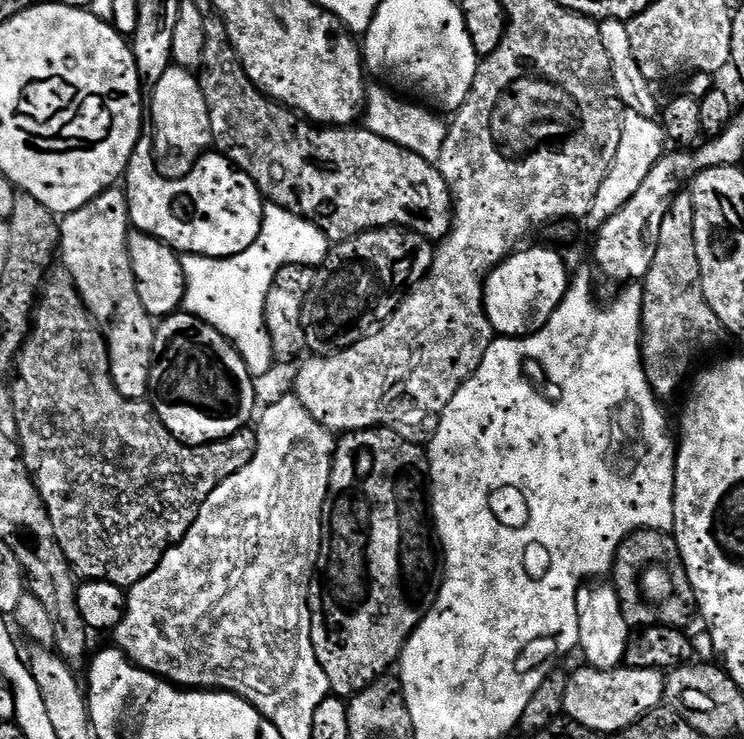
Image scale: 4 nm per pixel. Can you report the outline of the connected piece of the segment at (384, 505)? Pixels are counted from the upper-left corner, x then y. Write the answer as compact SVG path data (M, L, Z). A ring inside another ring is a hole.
M363 428L360 432L346 432L337 439L336 452L332 455L332 473L330 474L330 486L328 487L328 503L324 506L324 539L320 546L320 556L316 560L316 574L312 582L312 589L308 592L308 605L312 611L312 641L314 642L314 654L318 658L318 662L322 666L322 670L326 670L326 678L328 679L328 687L331 695L341 698L351 698L360 693L366 686L370 686L376 681L378 676L383 676L389 671L388 668L397 663L400 659L400 652L406 646L406 642L410 638L410 634L414 634L414 630L422 622L422 618L434 606L437 594L440 593L440 587L444 581L444 554L440 547L440 538L436 535L436 525L430 511L430 481L428 479L428 454L427 451L417 441L407 440L396 433L395 428Z

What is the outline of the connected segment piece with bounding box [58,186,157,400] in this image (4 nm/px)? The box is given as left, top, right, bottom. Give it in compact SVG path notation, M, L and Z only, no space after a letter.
M120 186L107 188L102 194L98 194L98 198L90 198L86 206L60 220L58 260L70 274L85 310L106 333L108 370L112 374L114 386L118 386L118 394L131 400L143 400L149 395L148 379L152 373L157 321L146 310L146 306L142 306L142 298L138 298L138 282L134 278L134 266L128 253L129 231L130 206L127 191Z

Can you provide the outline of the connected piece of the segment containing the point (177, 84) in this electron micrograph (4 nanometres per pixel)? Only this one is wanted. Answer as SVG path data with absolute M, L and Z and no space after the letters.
M175 66L166 70L158 82L151 85L150 124L156 127L160 140L168 148L176 151L180 160L195 162L213 147L210 130L210 110L206 106L203 83L196 72L188 72L185 68Z

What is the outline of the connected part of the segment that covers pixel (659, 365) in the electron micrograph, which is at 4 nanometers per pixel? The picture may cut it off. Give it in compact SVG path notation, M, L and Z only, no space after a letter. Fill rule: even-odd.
M691 191L677 192L670 210L666 210L662 230L658 230L658 250L654 250L654 262L650 262L650 270L644 276L642 287L642 362L654 394L667 398L679 390L692 364L692 355L703 344L720 344L726 340L718 314L710 310L710 302L706 302L706 294L702 294L702 278L694 246L694 202Z

